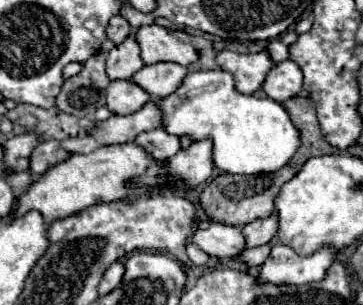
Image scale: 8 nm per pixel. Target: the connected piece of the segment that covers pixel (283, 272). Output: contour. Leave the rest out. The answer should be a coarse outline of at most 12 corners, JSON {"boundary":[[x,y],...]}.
{"boundary":[[274,245],[260,281],[304,285],[322,281],[336,253],[322,247],[300,257]]}

